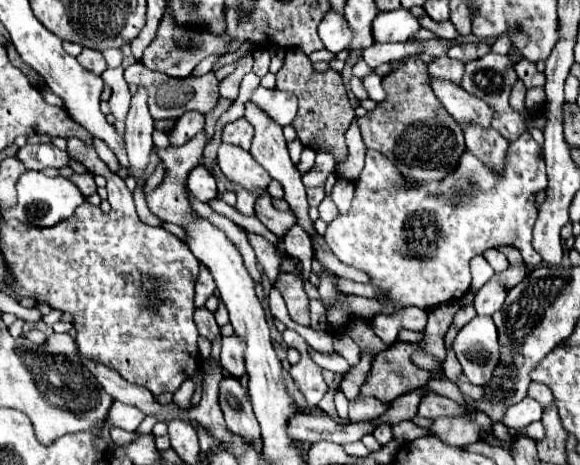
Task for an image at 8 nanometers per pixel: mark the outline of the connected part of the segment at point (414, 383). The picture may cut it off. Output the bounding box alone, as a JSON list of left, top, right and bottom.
[360,341,430,403]

